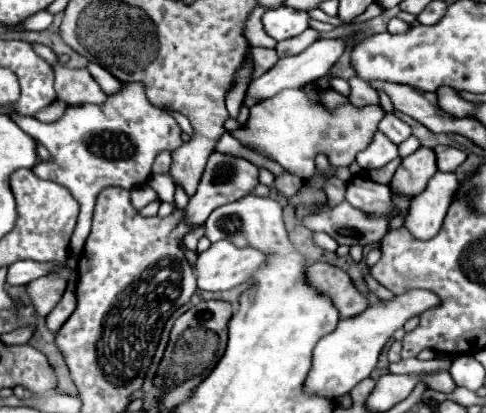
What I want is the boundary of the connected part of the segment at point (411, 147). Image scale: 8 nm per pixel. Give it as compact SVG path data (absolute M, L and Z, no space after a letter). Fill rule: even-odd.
M409 136L401 146L399 146L399 156L409 156L409 154L413 154L417 148L421 146L421 142L419 142L419 138L417 136Z

